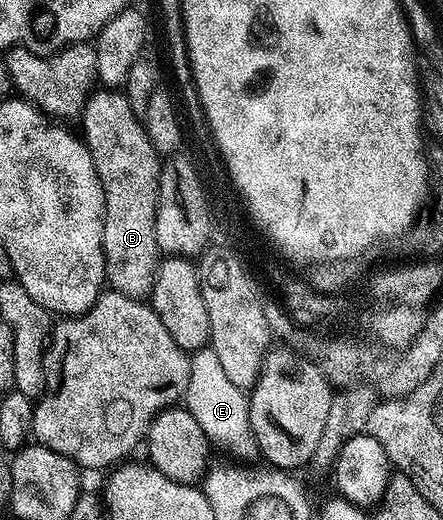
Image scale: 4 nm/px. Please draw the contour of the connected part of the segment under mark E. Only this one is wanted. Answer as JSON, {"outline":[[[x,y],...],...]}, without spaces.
{"outline":[[[211,346],[201,348],[190,357],[191,378],[185,391],[183,402],[189,413],[199,422],[205,436],[212,443],[217,443],[231,450],[234,457],[247,459],[257,452],[256,440],[250,429],[249,402],[246,393],[227,379],[227,374],[220,365],[219,357]]]}

